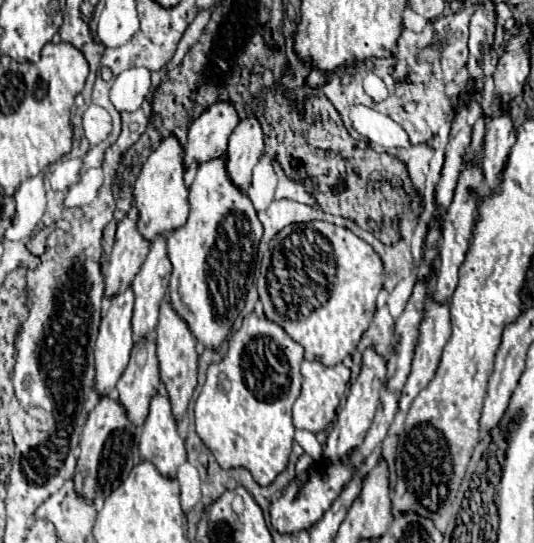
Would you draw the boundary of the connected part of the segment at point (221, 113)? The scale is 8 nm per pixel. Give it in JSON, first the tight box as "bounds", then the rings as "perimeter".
{"bounds":[183,102,239,168],"perimeter":[[[217,102],[215,106],[205,110],[189,126],[183,166],[189,168],[193,162],[203,164],[223,156],[227,152],[227,140],[237,124],[239,116],[229,102]]]}

